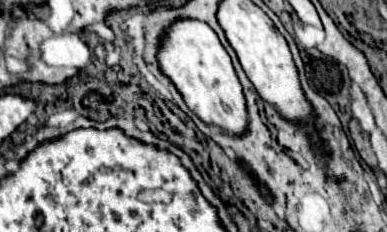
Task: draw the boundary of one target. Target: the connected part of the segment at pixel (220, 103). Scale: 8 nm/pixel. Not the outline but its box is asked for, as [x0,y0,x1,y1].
[156,18,248,134]

